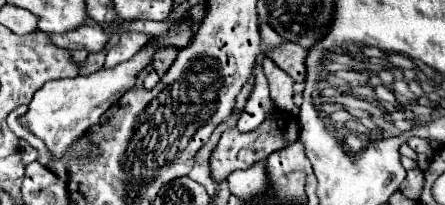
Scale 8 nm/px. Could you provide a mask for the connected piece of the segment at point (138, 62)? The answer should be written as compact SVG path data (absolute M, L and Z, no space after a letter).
M184 20L174 32L164 34L162 38L156 38L152 44L146 44L134 58L120 62L114 68L106 68L88 76L76 76L76 78L64 78L64 80L52 80L48 84L44 84L44 88L40 88L30 106L26 116L22 116L22 122L26 124L26 128L30 128L30 132L34 132L40 140L44 140L44 144L48 146L48 150L52 152L54 158L64 158L64 154L68 154L68 148L72 146L72 142L76 138L80 138L88 126L94 126L100 116L122 96L126 94L134 84L138 74L152 64L154 60L154 52L160 48L176 48L182 50L186 46L190 46L194 34L194 22Z

